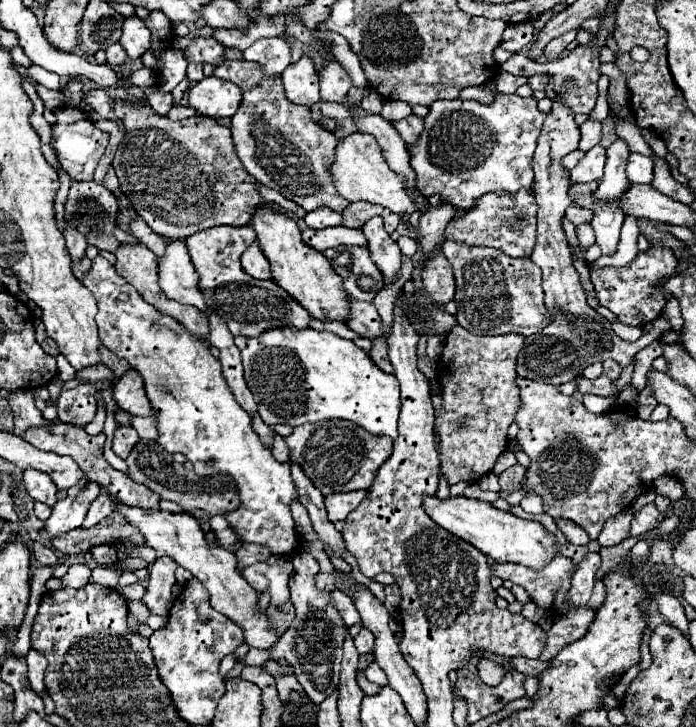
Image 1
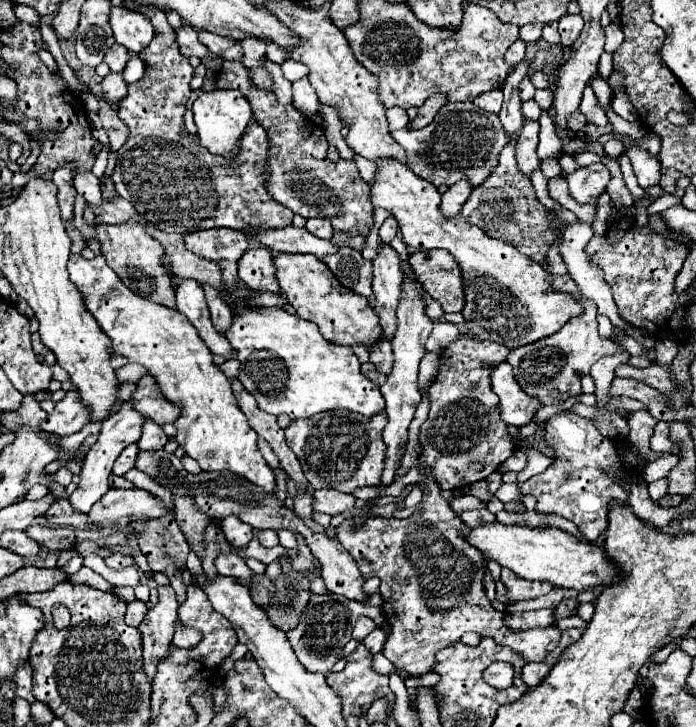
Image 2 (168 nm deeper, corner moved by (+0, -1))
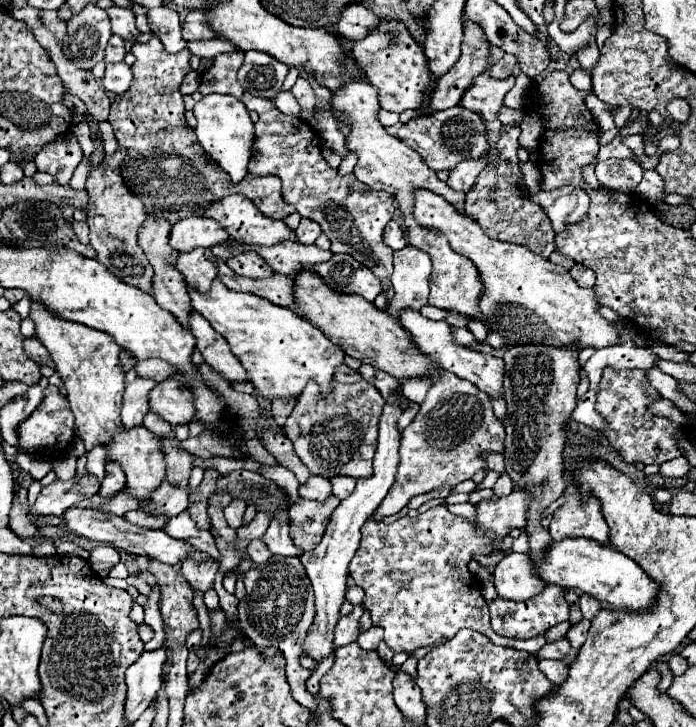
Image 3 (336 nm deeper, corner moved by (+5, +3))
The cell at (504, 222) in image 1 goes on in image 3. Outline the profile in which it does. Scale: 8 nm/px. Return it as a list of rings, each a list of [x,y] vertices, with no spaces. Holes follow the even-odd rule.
[[[502,125],[500,139],[496,143],[496,155],[478,175],[474,187],[466,193],[464,213],[472,217],[482,227],[482,231],[486,231],[492,239],[518,243],[528,247],[536,255],[548,257],[554,251],[554,231],[544,209],[530,199],[530,193],[524,187],[520,161],[516,155],[520,147],[518,135],[520,135],[518,125]]]

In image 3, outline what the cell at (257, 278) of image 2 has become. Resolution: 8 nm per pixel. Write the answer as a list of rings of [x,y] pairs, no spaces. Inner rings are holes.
[[[244,251],[244,253],[238,253],[234,257],[230,257],[228,261],[228,267],[232,271],[236,271],[238,275],[242,277],[250,277],[250,279],[266,279],[270,275],[274,275],[272,267],[260,259],[260,255],[256,251]]]

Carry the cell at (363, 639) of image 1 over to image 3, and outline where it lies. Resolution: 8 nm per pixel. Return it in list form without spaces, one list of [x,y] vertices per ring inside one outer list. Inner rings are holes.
[[[370,627],[368,631],[364,631],[364,633],[360,633],[360,637],[358,637],[358,645],[362,647],[362,649],[366,649],[366,651],[372,651],[372,649],[376,649],[378,647],[378,643],[382,641],[382,629],[380,627]]]

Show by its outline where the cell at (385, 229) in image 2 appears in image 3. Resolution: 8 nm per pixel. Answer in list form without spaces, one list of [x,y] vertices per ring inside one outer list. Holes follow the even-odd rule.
[[[390,221],[388,227],[384,229],[384,243],[392,249],[404,249],[406,247],[404,231],[400,229],[400,225],[396,221]]]

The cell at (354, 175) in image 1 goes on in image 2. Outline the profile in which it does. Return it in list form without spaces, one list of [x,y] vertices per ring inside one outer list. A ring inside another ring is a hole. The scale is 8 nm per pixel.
[[[383,159],[377,169],[377,181],[371,187],[371,203],[393,213],[399,223],[403,241],[413,249],[447,249],[463,271],[465,283],[465,331],[475,339],[497,341],[509,349],[529,345],[557,333],[569,319],[581,315],[583,303],[553,291],[551,279],[543,265],[521,255],[505,241],[491,239],[479,227],[461,219],[461,215],[445,217],[439,211],[441,195],[435,185],[417,177],[409,167],[395,159]]]

